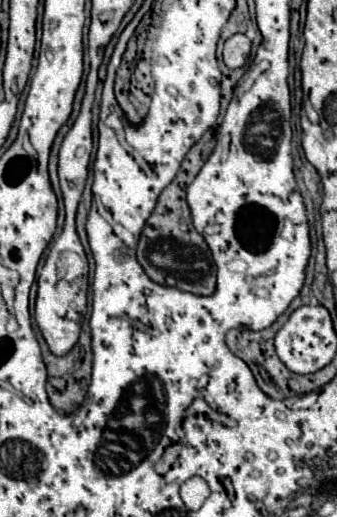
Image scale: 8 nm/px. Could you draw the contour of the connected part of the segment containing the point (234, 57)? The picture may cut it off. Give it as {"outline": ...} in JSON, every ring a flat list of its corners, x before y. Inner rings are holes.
{"outline":[[233,35,225,41,223,61,227,67,237,69,247,63,249,53,251,53,251,41,247,39,247,35]]}

